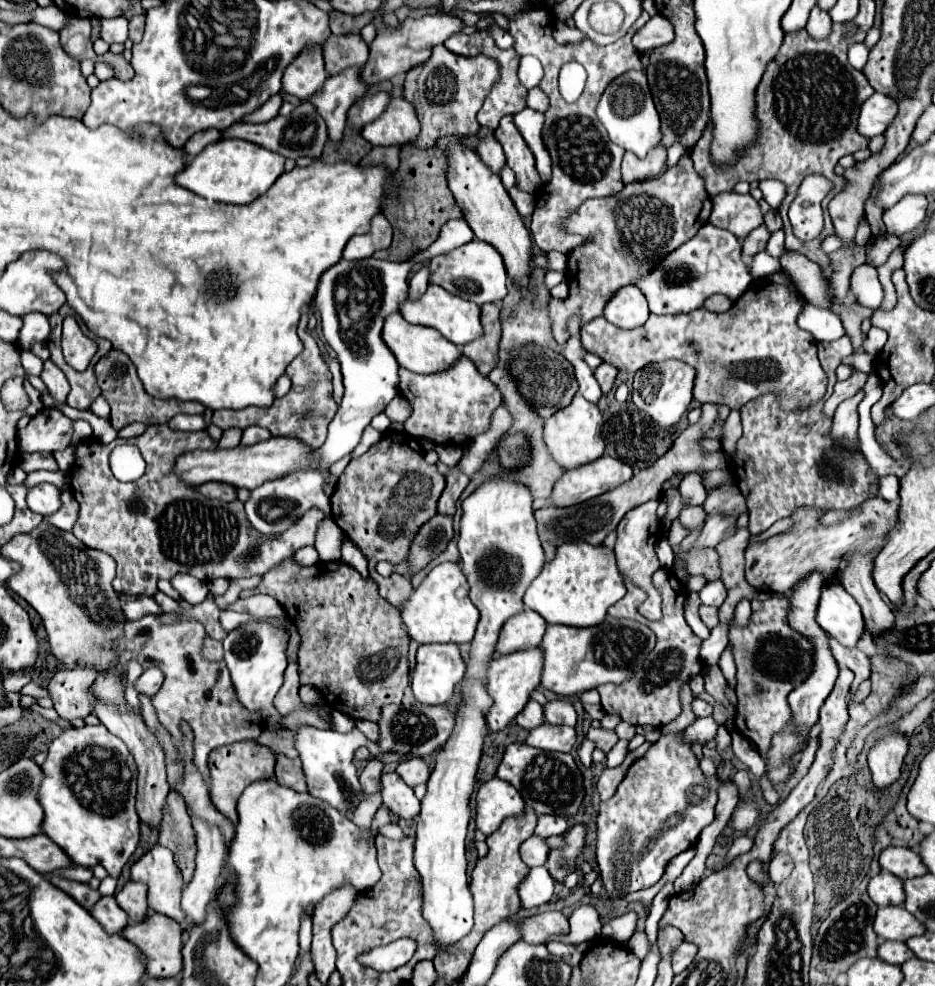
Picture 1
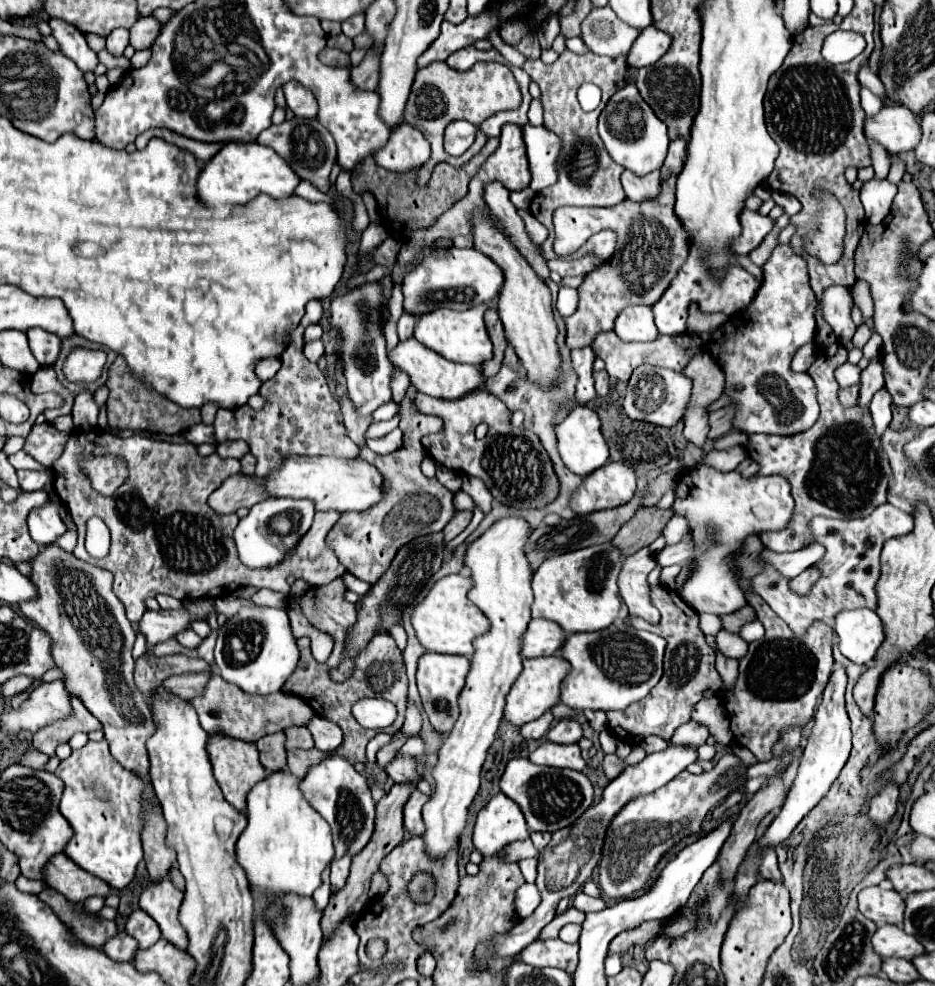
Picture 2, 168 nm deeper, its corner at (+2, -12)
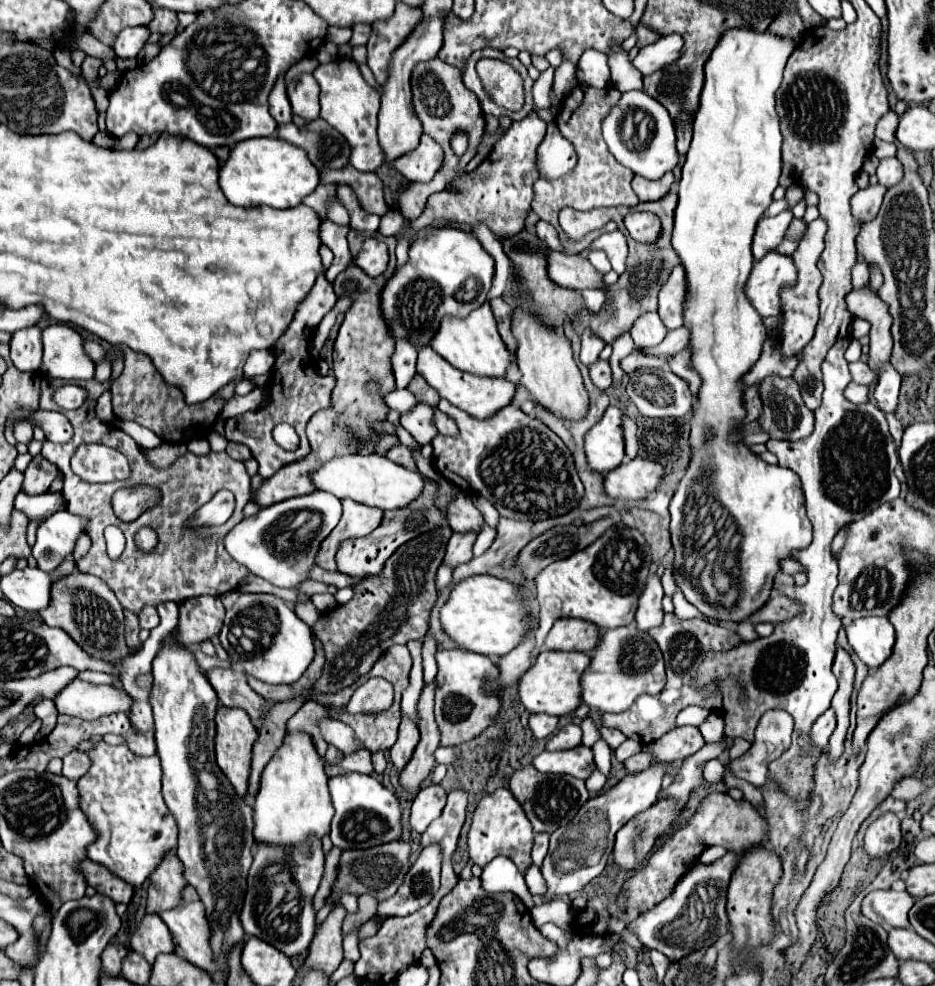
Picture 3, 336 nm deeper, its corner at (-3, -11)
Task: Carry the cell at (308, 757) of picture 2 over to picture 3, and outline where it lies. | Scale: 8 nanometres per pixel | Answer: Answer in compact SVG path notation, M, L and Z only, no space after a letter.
M357 752L351 756L345 756L337 766L327 766L325 764L327 776L343 776L347 772L359 772L359 774L373 774L373 762L369 752Z

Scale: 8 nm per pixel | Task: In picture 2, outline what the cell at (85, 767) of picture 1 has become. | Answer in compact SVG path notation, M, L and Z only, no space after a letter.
M88 741L82 749L74 749L68 759L60 761L54 775L64 781L58 809L74 831L64 853L112 889L126 887L144 855L140 843L140 795L146 787L144 781L110 755L106 741Z

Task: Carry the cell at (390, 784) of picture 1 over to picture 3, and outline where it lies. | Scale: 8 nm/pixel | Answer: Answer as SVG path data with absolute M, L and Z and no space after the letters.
M439 784L423 788L415 796L413 806L411 806L411 828L415 832L423 834L427 830L427 826L443 812L445 798L447 798L447 792Z

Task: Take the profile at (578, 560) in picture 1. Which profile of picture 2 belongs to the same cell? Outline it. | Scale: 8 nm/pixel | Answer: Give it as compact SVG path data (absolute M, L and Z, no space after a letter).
M608 543L546 559L534 571L532 579L534 589L534 603L530 607L532 617L554 621L566 633L598 631L606 629L616 619L624 619L628 611L616 585L620 567L622 567L622 555L616 547Z

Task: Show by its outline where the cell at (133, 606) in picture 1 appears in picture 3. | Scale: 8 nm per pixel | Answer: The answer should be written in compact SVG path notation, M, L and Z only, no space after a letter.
M199 596L189 598L181 604L179 612L179 634L177 640L181 644L201 644L211 640L221 632L225 618L225 608L215 596Z

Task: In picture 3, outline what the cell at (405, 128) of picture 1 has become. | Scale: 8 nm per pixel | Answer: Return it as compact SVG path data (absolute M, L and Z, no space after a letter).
M423 134L419 146L413 152L397 158L393 166L409 182L431 182L439 172L439 166L443 166L443 150L431 136Z

